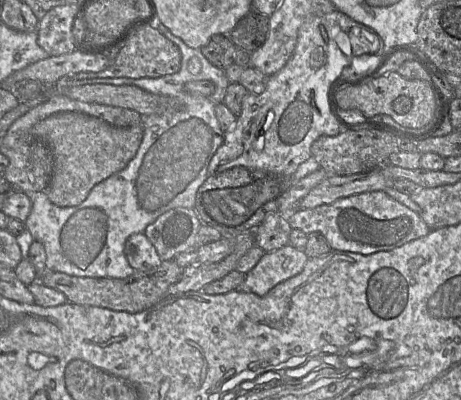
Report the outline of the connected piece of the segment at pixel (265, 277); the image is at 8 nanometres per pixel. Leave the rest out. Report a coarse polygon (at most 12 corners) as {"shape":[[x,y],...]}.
{"shape":[[290,245],[266,252],[235,291],[264,296],[308,260]]}

